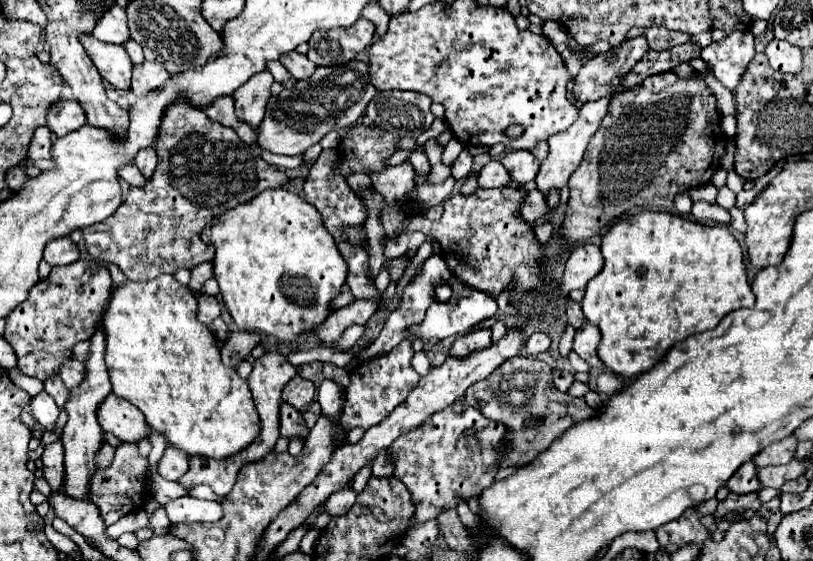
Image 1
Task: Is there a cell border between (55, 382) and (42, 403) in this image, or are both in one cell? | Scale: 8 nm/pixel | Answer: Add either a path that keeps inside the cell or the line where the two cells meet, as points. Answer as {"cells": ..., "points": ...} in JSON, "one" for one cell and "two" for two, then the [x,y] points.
{"cells":"two","points":[[44,391],[47,392],[47,394],[49,394],[51,398],[53,398],[55,404],[57,404],[60,411]]}

